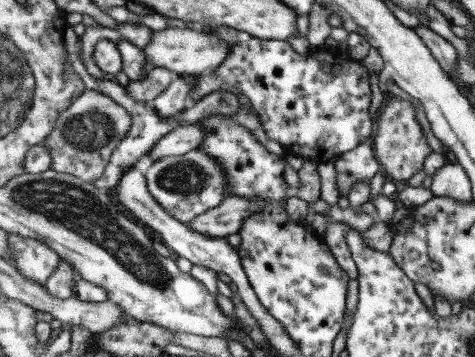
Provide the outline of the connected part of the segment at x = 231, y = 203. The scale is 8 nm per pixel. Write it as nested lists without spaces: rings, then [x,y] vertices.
[[[230,195],[220,205],[202,213],[187,225],[208,237],[228,237],[238,234],[249,215],[261,212],[267,203],[261,197],[249,199]]]

